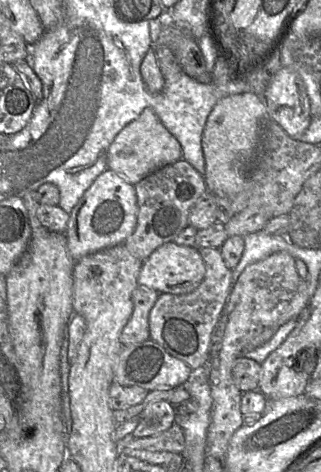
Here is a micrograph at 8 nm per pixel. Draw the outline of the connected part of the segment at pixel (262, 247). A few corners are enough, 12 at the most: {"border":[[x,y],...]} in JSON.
{"border":[[264,230],[244,236],[245,249],[232,270],[232,287],[244,269],[273,253],[292,256],[287,236]]}

